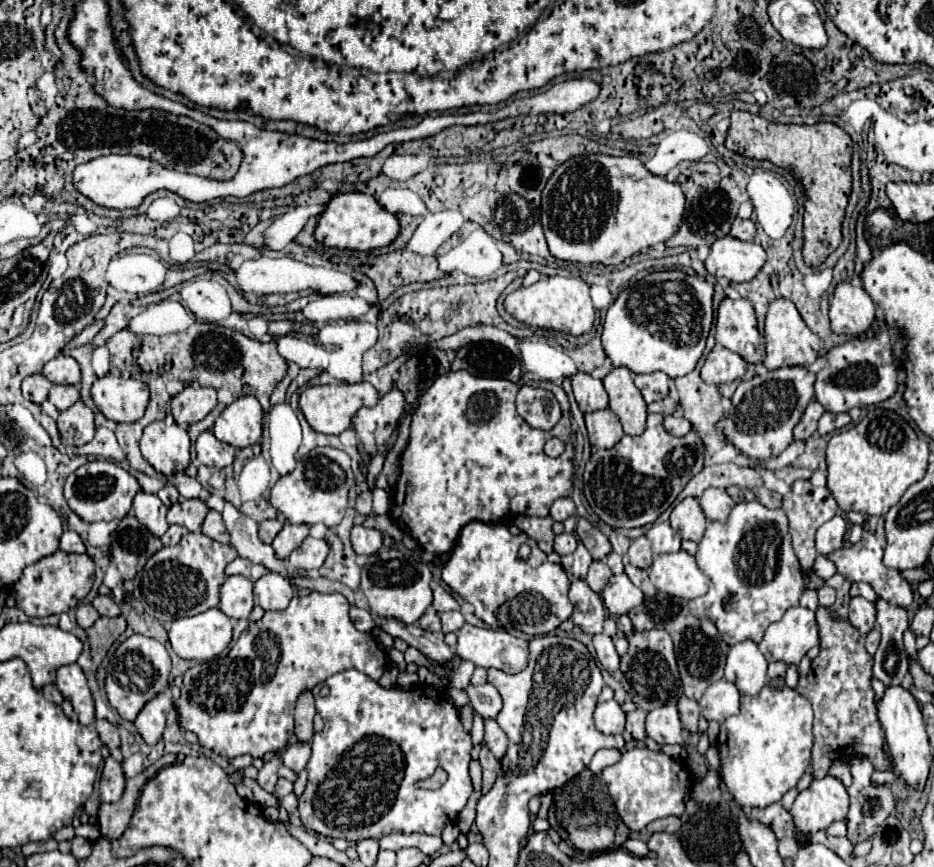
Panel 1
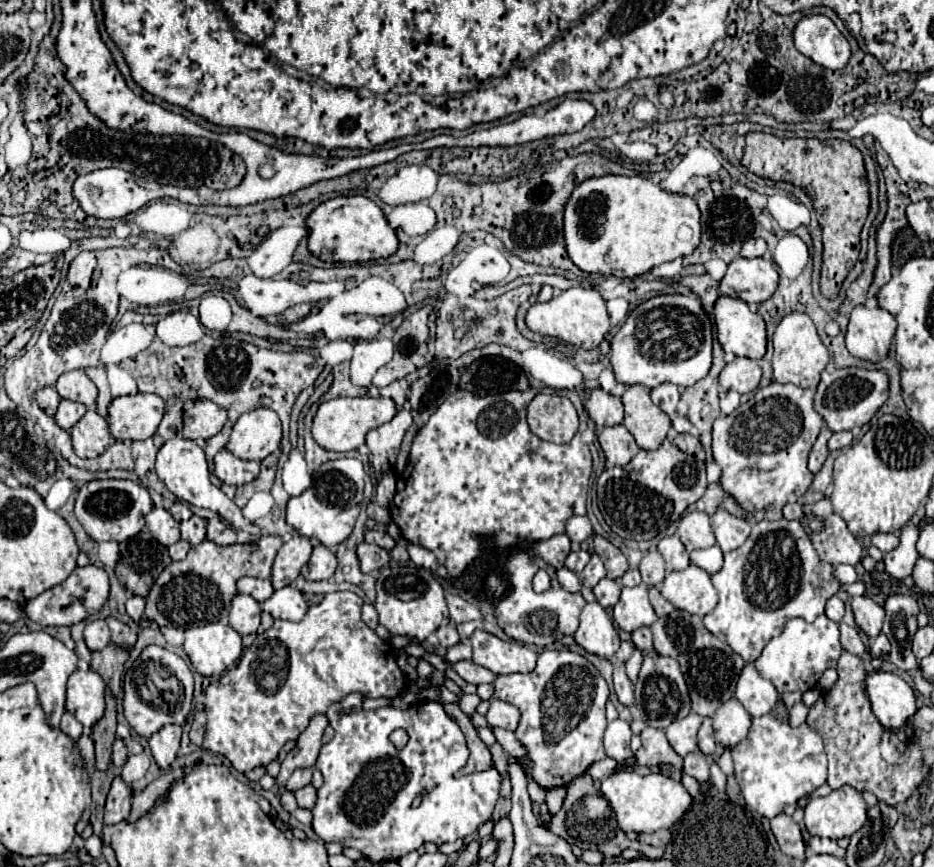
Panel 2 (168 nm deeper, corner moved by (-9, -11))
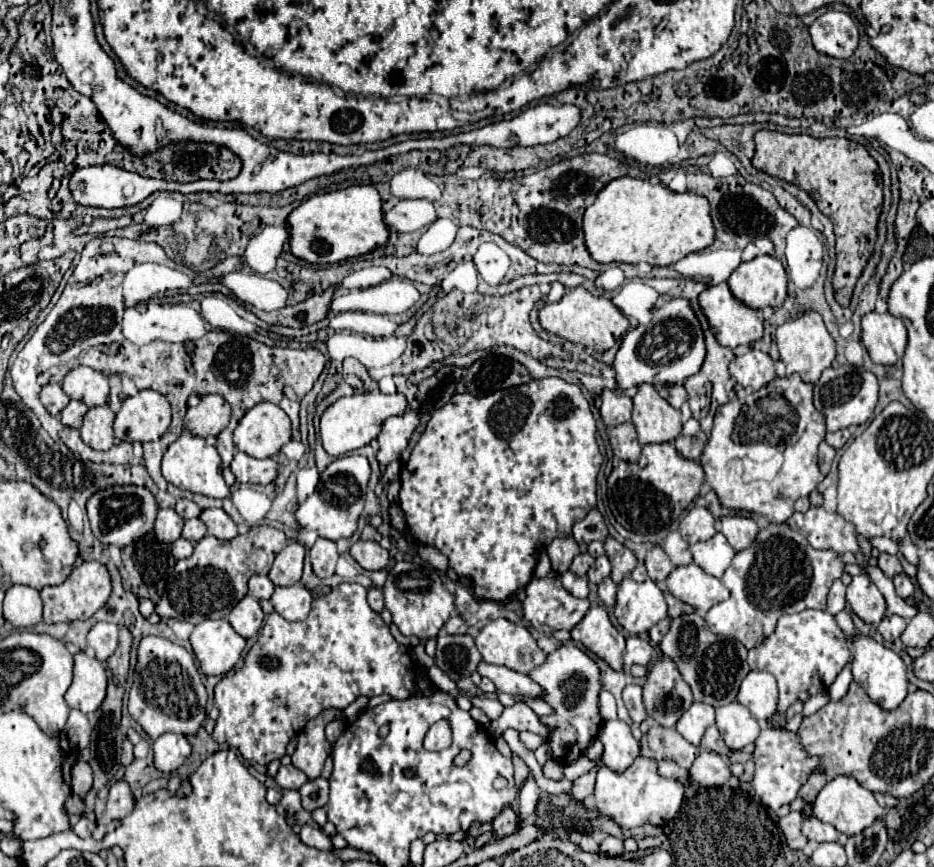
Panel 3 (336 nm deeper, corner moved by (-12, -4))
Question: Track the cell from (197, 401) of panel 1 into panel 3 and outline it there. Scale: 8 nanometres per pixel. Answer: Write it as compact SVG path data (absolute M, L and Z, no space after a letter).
M208 394L200 398L198 406L188 408L184 426L190 430L194 436L218 436L230 422L230 408L228 402L222 396Z

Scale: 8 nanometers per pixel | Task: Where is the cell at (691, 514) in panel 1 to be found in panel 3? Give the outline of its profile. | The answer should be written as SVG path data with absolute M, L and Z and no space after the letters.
M694 506L680 522L680 534L684 536L684 540L688 540L688 544L696 544L700 540L712 538L716 534L714 516L706 508Z

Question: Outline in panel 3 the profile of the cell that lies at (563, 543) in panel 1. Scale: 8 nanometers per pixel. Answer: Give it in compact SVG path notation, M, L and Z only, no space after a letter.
M586 552L586 554L578 554L576 556L576 560L572 562L572 572L576 574L576 576L586 576L586 572L588 572L588 568L594 564L594 558Z

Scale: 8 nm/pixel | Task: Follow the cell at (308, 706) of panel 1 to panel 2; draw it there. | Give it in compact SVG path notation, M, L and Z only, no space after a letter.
M315 715L309 723L309 727L299 735L297 739L297 747L293 751L289 751L289 755L281 761L281 771L275 779L275 785L279 789L285 787L289 775L299 769L299 767L313 767L315 761L317 761L317 755L319 755L319 749L321 749L321 735L323 735L323 729L327 727L327 719L325 715Z

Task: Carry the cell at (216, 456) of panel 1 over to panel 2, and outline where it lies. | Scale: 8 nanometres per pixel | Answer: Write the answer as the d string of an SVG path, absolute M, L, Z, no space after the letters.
M221 449L215 457L215 475L229 485L245 485L259 475L257 461L243 461L231 455L227 449Z

